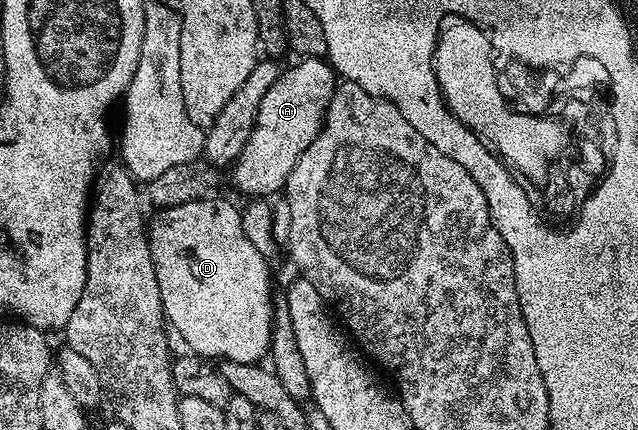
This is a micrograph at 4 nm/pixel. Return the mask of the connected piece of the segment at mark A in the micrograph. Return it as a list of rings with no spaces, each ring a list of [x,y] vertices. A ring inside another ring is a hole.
[[[303,57],[293,68],[285,67],[278,82],[266,90],[258,118],[246,146],[231,165],[232,184],[244,198],[272,198],[288,183],[290,174],[302,154],[318,138],[328,113],[332,96],[338,87],[338,73],[327,59]]]

